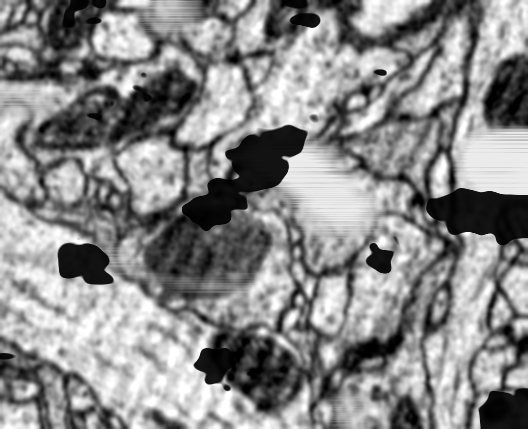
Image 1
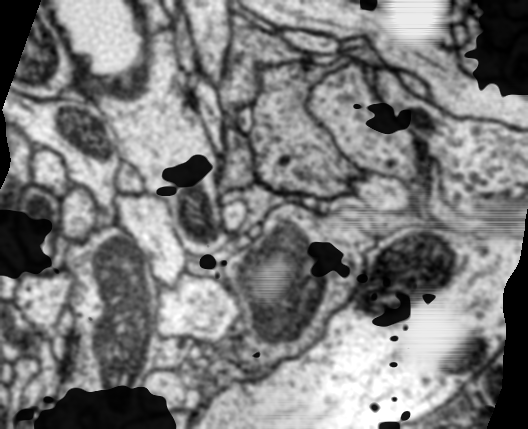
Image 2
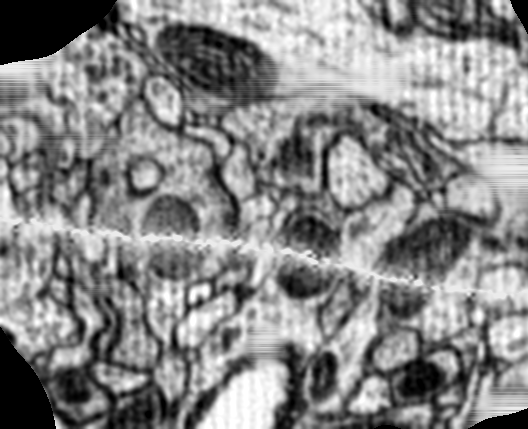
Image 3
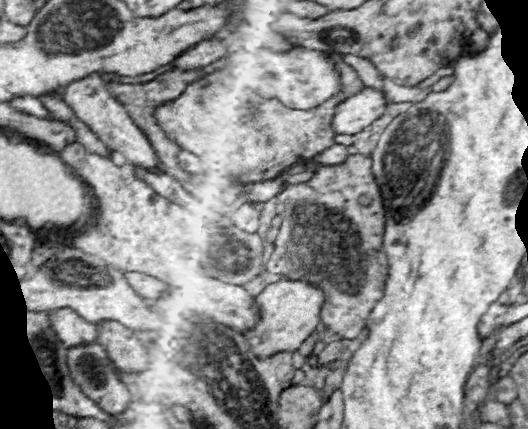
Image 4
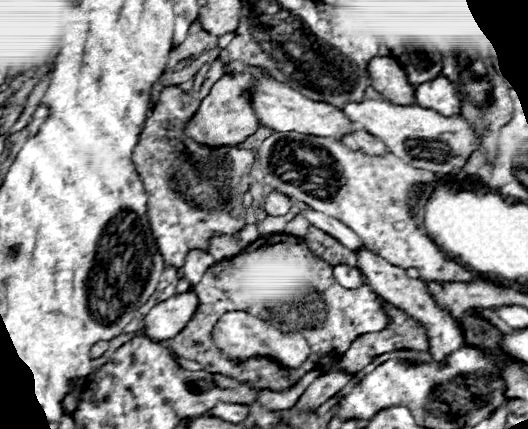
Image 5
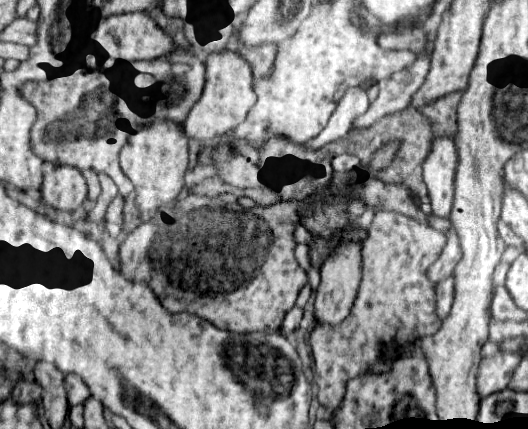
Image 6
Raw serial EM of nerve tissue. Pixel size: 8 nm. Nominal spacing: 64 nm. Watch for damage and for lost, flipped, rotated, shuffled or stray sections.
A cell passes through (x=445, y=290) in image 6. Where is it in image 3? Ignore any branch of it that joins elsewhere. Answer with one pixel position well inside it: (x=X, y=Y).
(x=65, y=159)

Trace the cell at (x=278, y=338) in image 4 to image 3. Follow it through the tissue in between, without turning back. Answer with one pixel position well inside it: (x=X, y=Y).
(x=352, y=176)

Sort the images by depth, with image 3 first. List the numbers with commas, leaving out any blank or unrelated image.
3, 5, 4, 2, 1, 6

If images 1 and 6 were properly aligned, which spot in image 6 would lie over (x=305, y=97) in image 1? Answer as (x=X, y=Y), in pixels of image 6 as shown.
(x=305, y=97)

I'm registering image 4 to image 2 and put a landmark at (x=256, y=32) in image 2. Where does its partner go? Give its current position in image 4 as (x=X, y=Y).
(x=141, y=88)

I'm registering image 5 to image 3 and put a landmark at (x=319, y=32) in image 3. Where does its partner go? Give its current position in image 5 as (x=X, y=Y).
(x=76, y=171)

